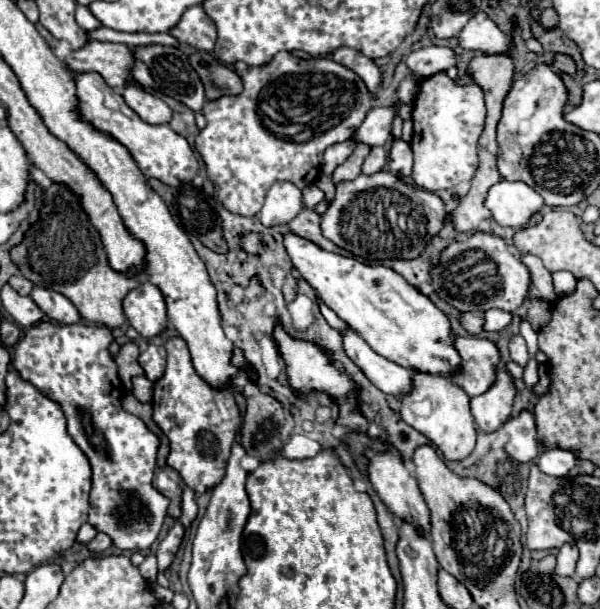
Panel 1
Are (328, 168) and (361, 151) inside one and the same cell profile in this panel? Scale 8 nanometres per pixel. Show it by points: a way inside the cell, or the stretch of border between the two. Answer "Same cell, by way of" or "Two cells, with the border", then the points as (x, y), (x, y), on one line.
Two cells, with the border (331, 176), (335, 172), (335, 169), (337, 169), (339, 165), (342, 165), (347, 160), (347, 157), (349, 157), (349, 155), (353, 153), (356, 144)

